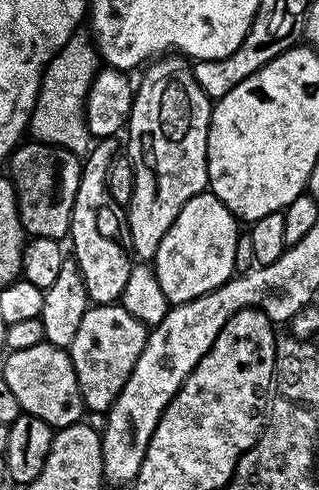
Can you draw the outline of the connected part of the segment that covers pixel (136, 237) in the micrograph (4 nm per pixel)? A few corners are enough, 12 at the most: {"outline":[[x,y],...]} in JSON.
{"outline":[[182,55],[142,70],[127,120],[129,249],[154,262],[204,192],[212,98]]}

